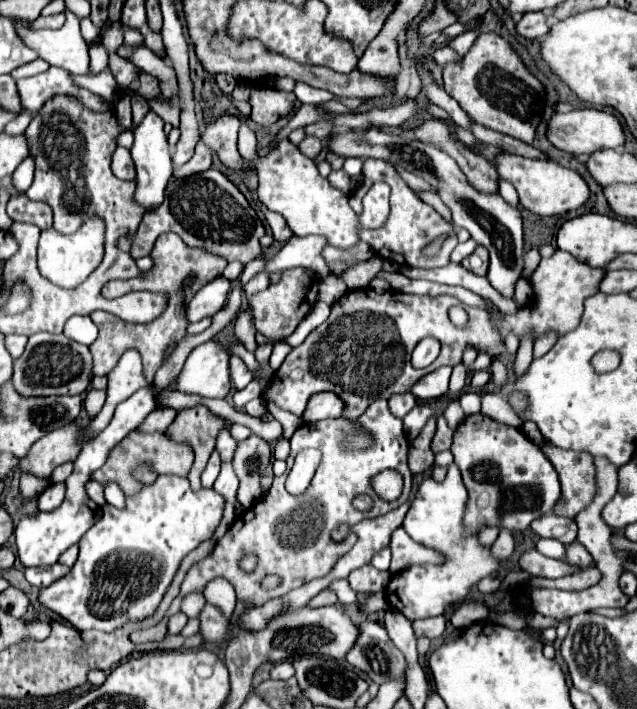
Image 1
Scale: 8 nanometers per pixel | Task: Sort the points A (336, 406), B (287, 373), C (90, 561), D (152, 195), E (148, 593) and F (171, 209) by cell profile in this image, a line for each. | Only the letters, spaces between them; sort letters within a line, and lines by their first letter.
A
B
C E
D
F

